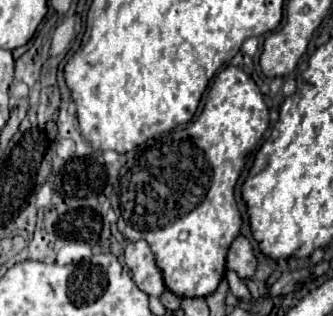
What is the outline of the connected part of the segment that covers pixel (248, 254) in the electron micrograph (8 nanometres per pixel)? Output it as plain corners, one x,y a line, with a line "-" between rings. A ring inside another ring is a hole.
238,235
234,239
234,243
228,249
228,257
226,257
226,269
236,271
240,279
250,279
254,275
256,269
256,259
252,253
252,245
246,237

